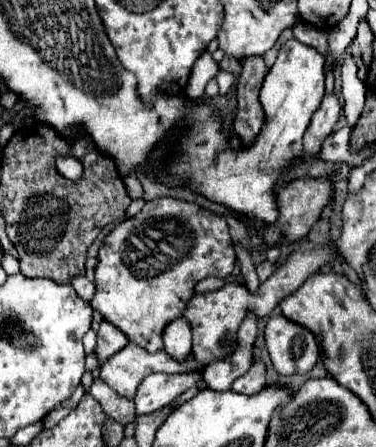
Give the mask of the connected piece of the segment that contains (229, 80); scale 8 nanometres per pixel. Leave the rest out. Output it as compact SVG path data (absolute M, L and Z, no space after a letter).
M220 71L215 77L219 86L219 93L226 95L237 83L237 79L237 77L233 77L233 75L228 72Z

